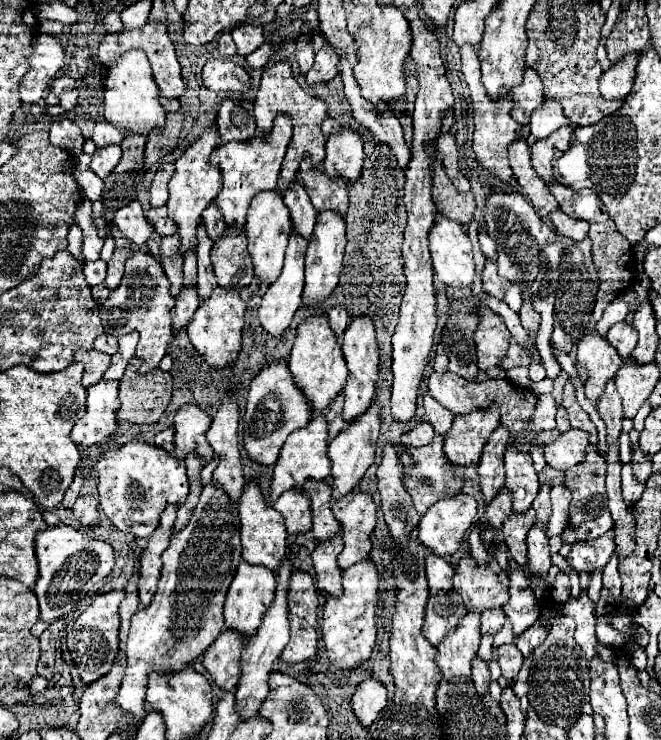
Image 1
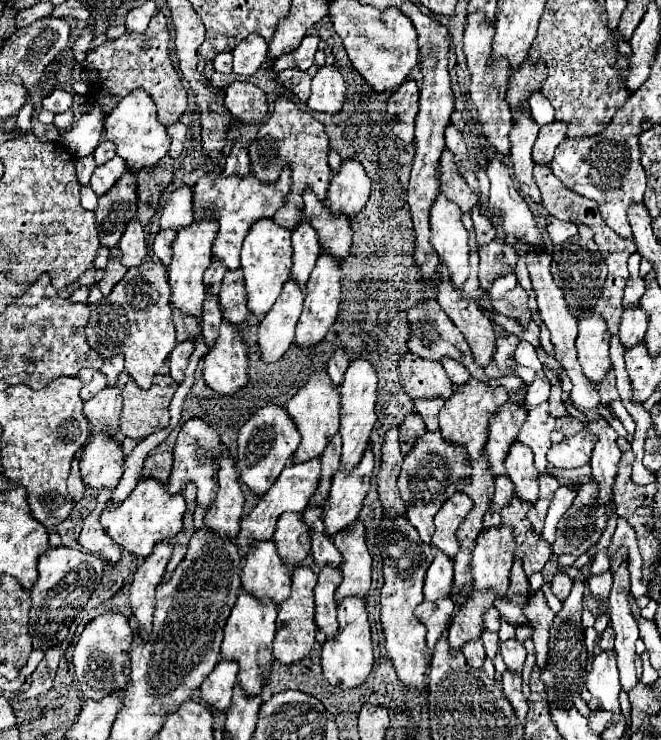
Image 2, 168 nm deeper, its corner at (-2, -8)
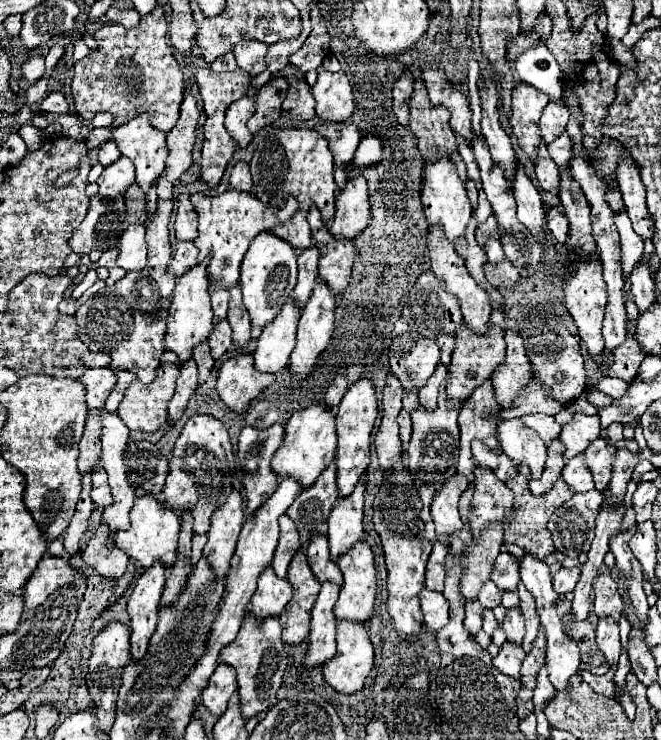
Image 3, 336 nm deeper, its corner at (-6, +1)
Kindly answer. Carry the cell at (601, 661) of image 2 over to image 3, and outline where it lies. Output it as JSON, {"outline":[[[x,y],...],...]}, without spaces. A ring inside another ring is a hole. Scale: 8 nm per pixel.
{"outline":[[[600,618],[596,626],[596,644],[606,656],[606,664],[616,664],[622,644],[618,636],[618,622],[614,618]]]}

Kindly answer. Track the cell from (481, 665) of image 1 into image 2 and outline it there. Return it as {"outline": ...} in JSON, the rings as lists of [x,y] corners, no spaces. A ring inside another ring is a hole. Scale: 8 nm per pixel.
{"outline":[[[480,639],[474,641],[474,643],[466,643],[466,647],[464,647],[462,653],[464,653],[464,657],[468,659],[468,665],[470,665],[472,669],[482,669],[484,659],[486,659],[486,653],[484,653],[484,645],[482,645]]]}

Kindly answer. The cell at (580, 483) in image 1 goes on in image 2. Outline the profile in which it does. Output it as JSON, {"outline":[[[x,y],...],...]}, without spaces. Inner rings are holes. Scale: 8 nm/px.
{"outline":[[[590,479],[578,485],[572,507],[562,515],[556,531],[556,543],[552,551],[556,555],[570,553],[580,557],[592,545],[598,543],[606,529],[606,507],[598,499],[598,483]]]}

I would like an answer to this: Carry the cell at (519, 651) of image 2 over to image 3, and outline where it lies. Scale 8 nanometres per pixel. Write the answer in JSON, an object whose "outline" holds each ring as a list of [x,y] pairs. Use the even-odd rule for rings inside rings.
{"outline":[[[508,608],[506,618],[502,622],[502,628],[508,634],[510,642],[522,644],[522,638],[524,638],[524,632],[526,632],[524,630],[524,614],[518,608]]]}

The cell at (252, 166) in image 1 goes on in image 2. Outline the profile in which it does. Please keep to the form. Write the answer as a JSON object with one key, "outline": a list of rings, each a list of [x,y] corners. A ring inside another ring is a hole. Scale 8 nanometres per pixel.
{"outline":[[[288,165],[282,169],[280,177],[272,183],[262,183],[252,173],[250,175],[234,173],[230,177],[226,177],[224,173],[218,173],[218,177],[214,173],[204,173],[194,185],[194,217],[196,219],[202,217],[204,209],[198,209],[198,207],[210,207],[210,211],[216,213],[220,229],[214,239],[212,255],[218,257],[228,269],[240,267],[240,247],[246,237],[246,231],[252,227],[256,219],[274,217],[274,211],[278,211],[278,207],[282,207],[282,203],[286,201],[288,191],[290,191],[290,167]]]}

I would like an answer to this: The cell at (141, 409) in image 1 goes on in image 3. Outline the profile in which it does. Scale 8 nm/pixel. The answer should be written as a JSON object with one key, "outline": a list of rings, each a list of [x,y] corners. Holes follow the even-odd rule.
{"outline":[[[166,362],[158,368],[158,372],[160,374],[152,384],[134,380],[124,394],[118,416],[130,430],[154,432],[168,422],[168,402],[174,394],[180,370],[176,364]]]}

